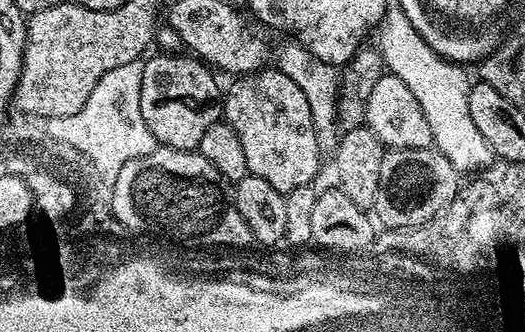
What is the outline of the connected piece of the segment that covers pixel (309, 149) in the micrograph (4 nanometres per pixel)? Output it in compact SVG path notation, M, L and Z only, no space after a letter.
M264 67L253 73L236 76L232 81L235 82L225 89L222 120L233 127L233 131L237 131L237 139L241 139L248 174L265 179L265 183L277 187L277 191L284 195L297 187L312 184L319 173L321 150L309 102L301 92L301 87L297 87L297 83L293 83L293 79L289 79L289 75L282 73L278 67Z

